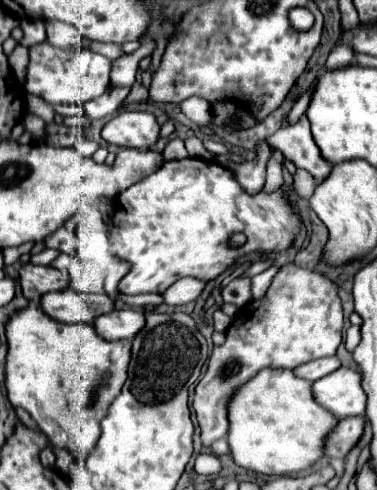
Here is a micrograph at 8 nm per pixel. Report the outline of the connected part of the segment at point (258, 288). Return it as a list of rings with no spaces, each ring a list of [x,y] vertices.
[[[272,266],[272,268],[268,268],[262,274],[252,278],[252,296],[254,298],[260,298],[260,296],[266,294],[266,290],[272,284],[272,278],[276,276],[276,272],[278,272],[278,266]]]

